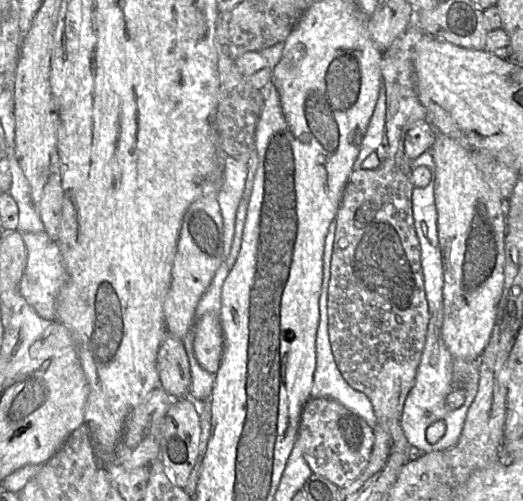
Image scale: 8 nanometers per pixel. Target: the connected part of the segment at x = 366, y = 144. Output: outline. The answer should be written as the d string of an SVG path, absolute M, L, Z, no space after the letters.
M382 81L374 112L369 121L367 131L362 139L358 156L353 164L353 170L362 169L362 162L372 152L375 152L385 134L386 93Z

